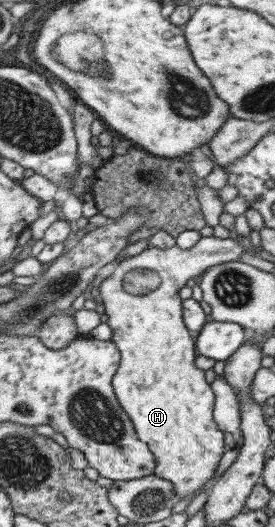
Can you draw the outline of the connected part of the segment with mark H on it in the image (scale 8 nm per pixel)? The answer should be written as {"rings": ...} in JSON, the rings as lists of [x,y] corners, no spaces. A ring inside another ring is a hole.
{"rings":[[[207,236],[189,249],[179,249],[176,245],[169,249],[143,249],[137,255],[126,257],[113,269],[112,273],[99,284],[99,298],[103,312],[107,315],[107,324],[112,330],[110,341],[117,347],[120,355],[119,366],[112,378],[112,390],[121,410],[131,421],[137,439],[144,442],[154,456],[155,466],[152,474],[167,480],[173,486],[175,500],[194,497],[203,486],[212,480],[217,462],[225,451],[223,434],[217,430],[212,420],[213,394],[210,385],[204,380],[203,370],[194,366],[196,350],[194,339],[182,321],[182,300],[178,297],[180,288],[189,278],[203,274],[212,266],[233,262],[243,252],[248,252],[241,244],[231,238],[219,239]],[[133,268],[147,268],[159,276],[159,285],[147,294],[129,294],[121,287],[123,276]]]}

